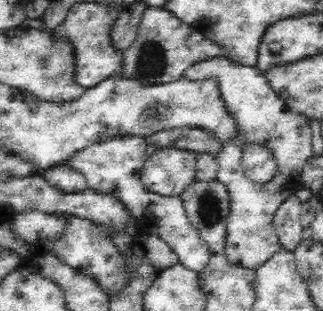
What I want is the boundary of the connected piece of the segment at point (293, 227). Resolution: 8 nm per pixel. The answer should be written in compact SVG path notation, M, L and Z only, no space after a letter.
M294 195L290 196L276 209L273 220L281 244L292 252L306 231L301 204Z

